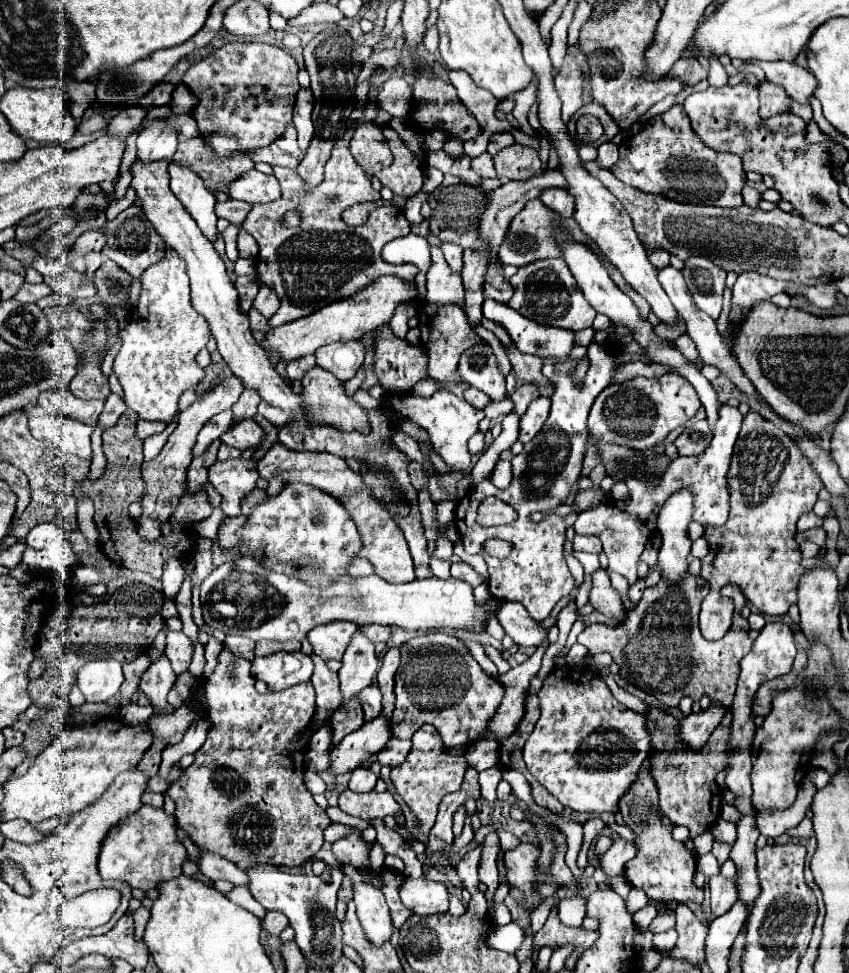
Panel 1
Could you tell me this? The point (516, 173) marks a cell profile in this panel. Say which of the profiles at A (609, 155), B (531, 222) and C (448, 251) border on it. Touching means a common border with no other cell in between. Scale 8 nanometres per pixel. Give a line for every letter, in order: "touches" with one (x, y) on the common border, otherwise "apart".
A: apart
B: apart
C: apart

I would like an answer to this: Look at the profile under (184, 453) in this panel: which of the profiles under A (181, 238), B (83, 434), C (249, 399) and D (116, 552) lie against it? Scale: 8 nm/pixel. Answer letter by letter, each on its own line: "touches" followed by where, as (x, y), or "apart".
A: touches (240, 381)
B: apart
C: touches (238, 398)
D: touches (140, 536)

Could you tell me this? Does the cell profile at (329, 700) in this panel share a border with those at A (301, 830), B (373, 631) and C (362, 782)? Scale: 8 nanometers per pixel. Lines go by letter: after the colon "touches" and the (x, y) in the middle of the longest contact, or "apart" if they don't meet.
A: touches (315, 702)
B: apart
C: apart

